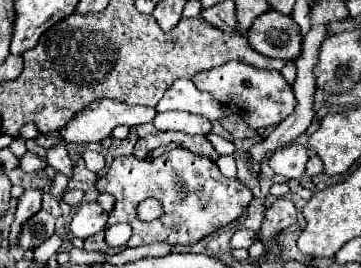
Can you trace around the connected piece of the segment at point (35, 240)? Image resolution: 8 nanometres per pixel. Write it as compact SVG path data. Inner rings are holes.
M39 210L39 214L33 216L21 230L19 246L23 250L35 250L39 244L43 244L47 238L53 236L53 228L55 228L55 218L49 212Z

